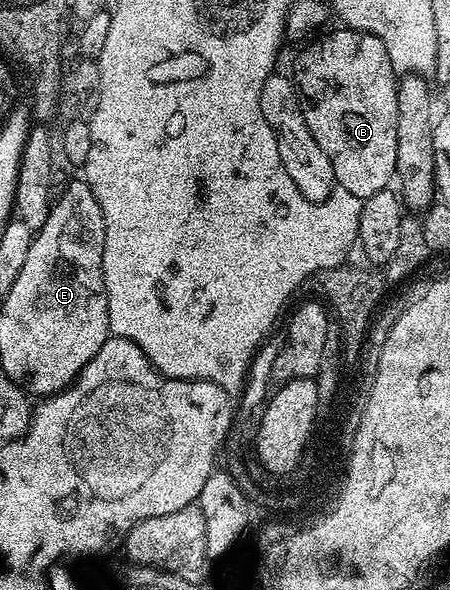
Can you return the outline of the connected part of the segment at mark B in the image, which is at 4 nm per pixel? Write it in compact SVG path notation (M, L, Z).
M338 27L327 36L319 35L315 44L305 45L307 48L294 64L292 79L302 102L304 122L308 130L312 130L312 138L316 138L320 150L328 154L328 162L332 162L335 185L343 188L348 195L355 196L355 201L361 202L380 190L390 188L395 179L398 80L388 58L388 50L380 38L367 32L356 32L353 28Z

